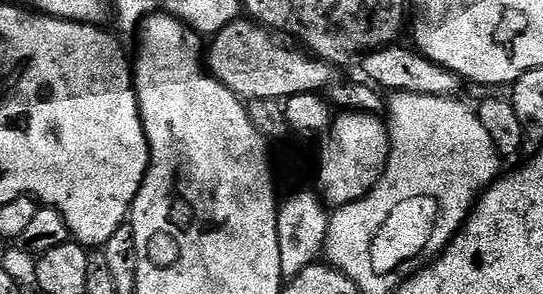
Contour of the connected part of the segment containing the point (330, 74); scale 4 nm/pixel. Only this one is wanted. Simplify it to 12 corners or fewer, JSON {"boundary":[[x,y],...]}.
{"boundary":[[246,17],[207,68],[241,99],[319,94],[339,70]]}

